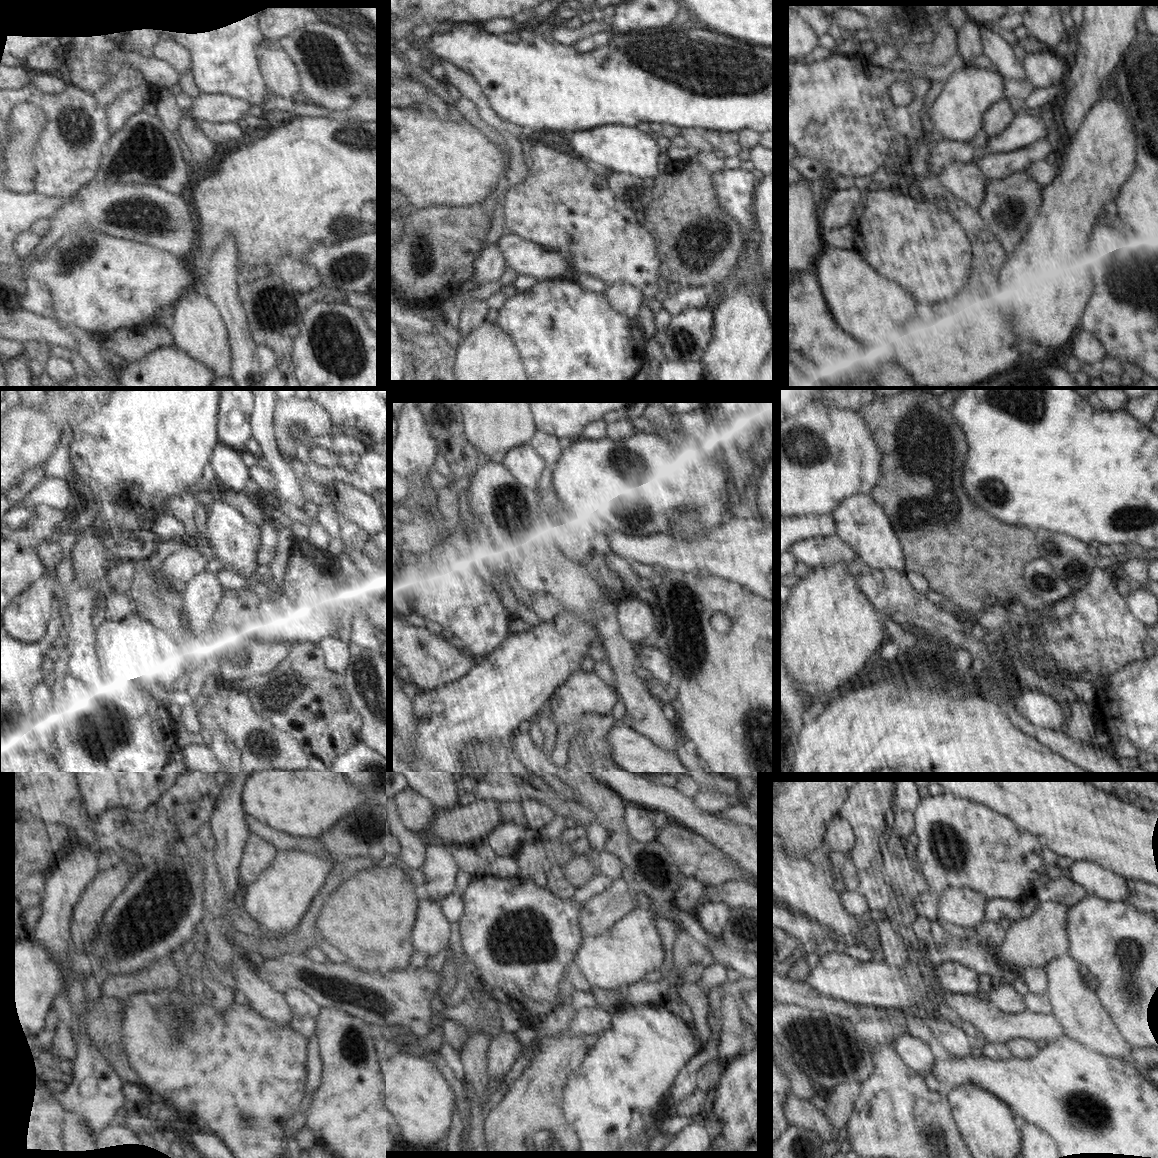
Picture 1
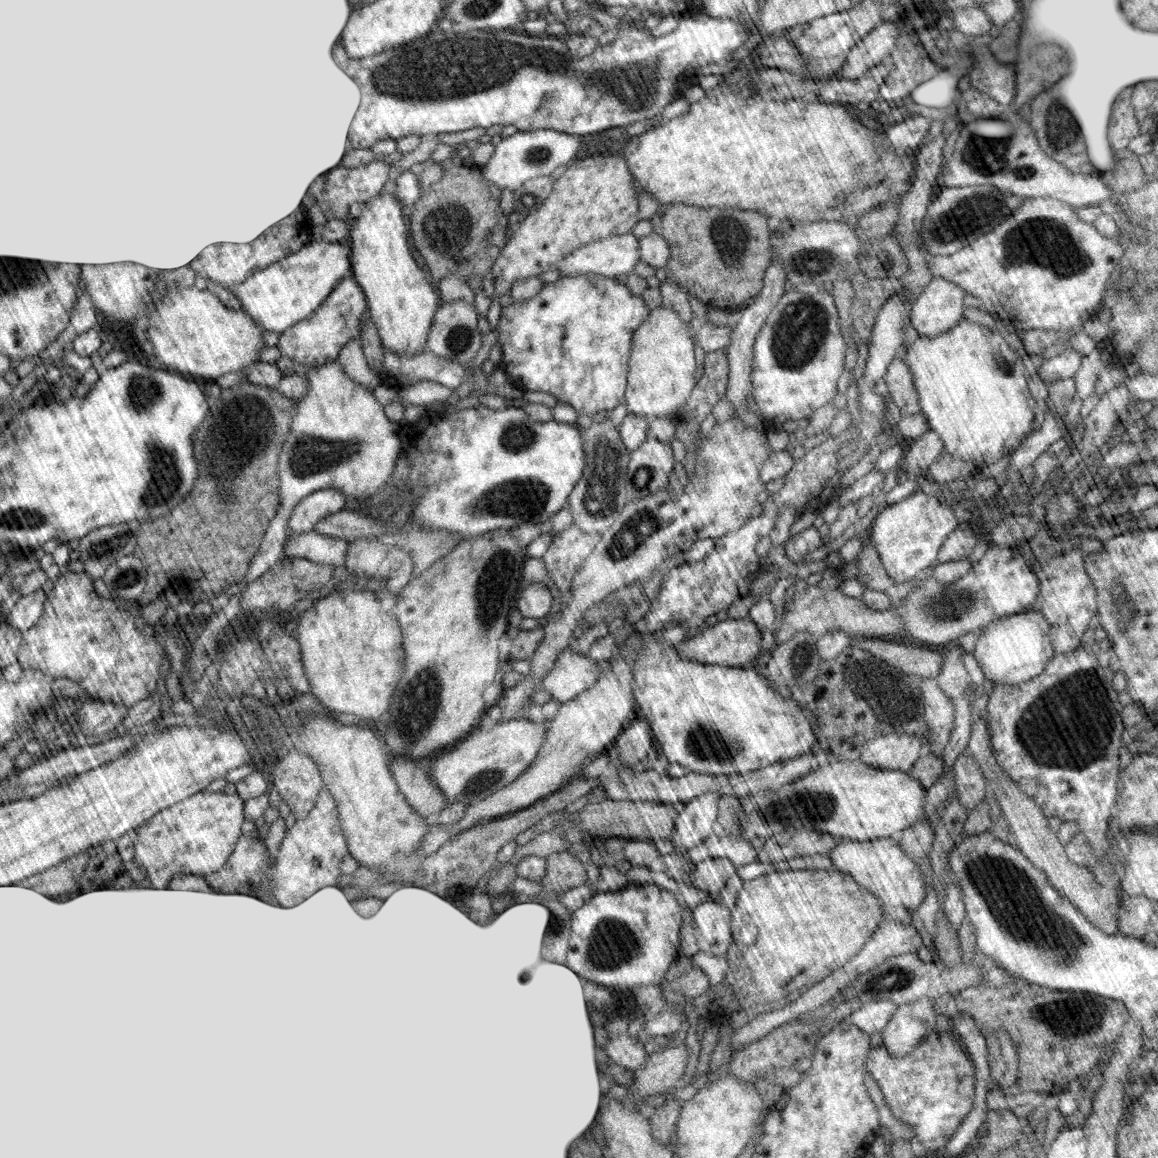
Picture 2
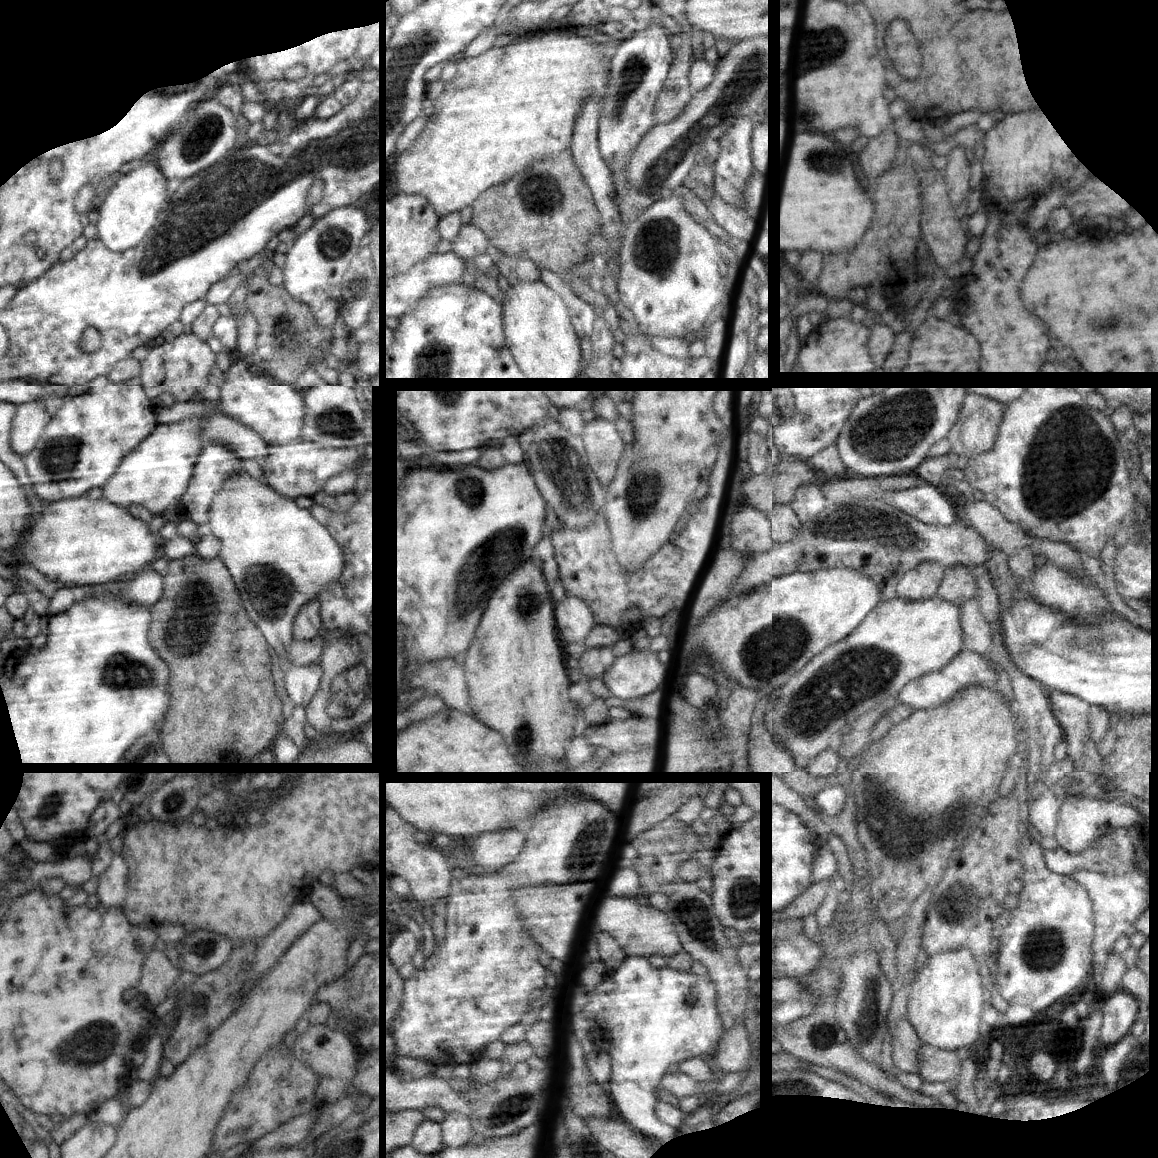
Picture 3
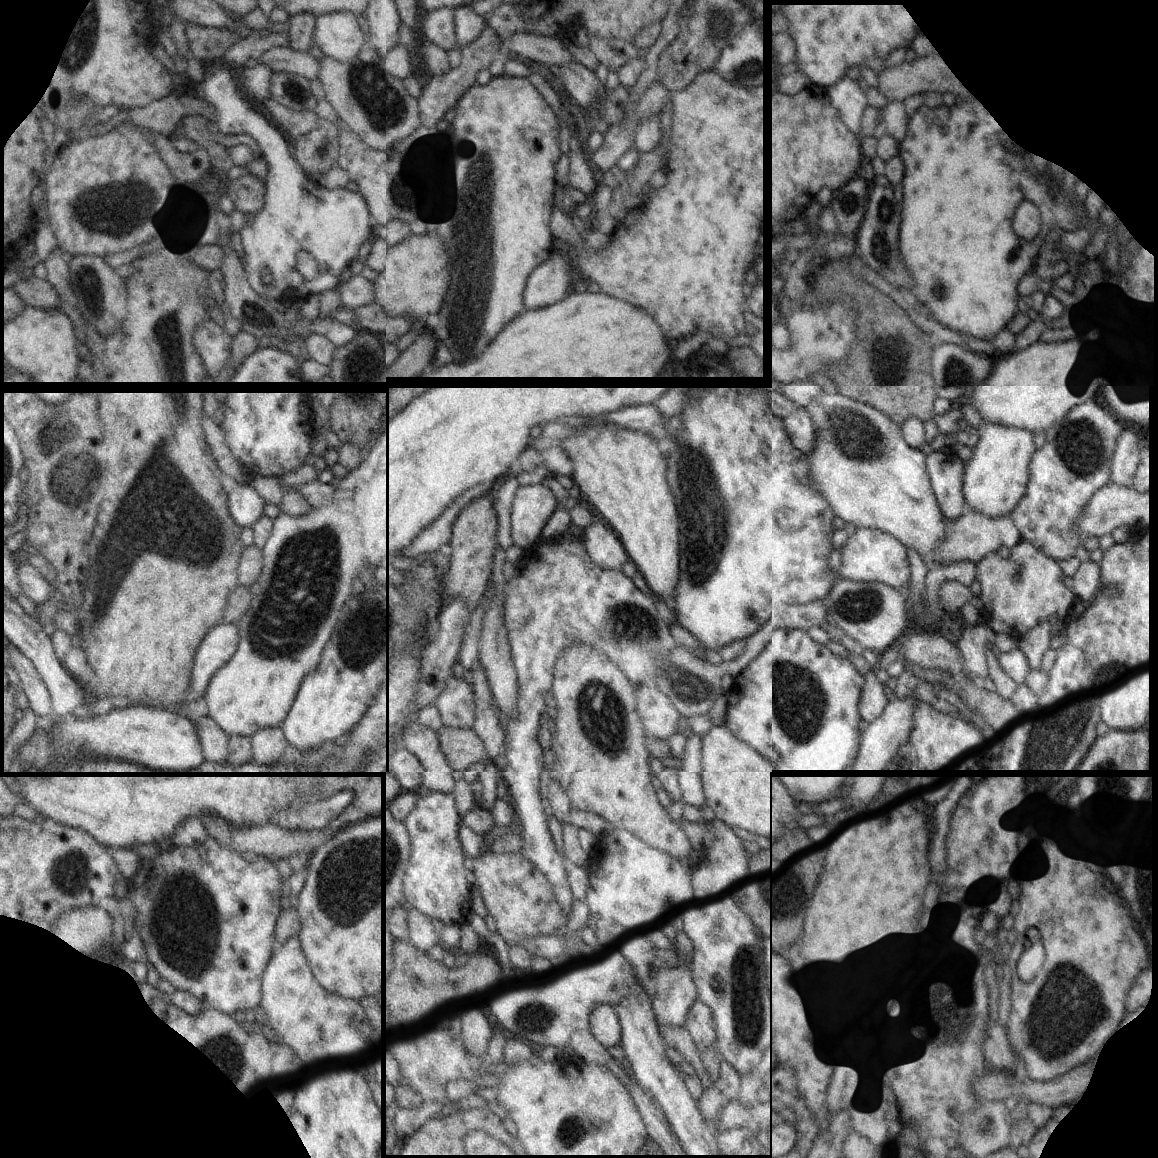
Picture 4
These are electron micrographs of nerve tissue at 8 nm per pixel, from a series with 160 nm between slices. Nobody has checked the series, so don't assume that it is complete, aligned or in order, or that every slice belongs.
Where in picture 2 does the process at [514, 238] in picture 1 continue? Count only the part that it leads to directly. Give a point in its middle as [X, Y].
[618, 254]

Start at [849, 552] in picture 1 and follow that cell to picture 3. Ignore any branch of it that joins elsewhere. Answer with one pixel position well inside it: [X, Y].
[303, 682]

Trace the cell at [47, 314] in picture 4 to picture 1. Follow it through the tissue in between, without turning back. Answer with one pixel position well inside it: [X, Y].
[416, 1094]

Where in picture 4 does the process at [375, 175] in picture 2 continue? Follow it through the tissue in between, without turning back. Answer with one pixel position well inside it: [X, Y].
[1027, 588]

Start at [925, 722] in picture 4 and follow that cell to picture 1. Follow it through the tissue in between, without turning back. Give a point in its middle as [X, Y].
[620, 149]

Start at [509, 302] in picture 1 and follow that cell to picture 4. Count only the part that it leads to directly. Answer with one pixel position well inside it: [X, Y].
[791, 703]

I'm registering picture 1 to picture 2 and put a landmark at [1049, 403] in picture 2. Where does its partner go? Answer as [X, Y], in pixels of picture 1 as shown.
[101, 410]

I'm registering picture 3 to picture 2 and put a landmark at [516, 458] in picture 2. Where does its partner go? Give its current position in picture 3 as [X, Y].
[489, 511]

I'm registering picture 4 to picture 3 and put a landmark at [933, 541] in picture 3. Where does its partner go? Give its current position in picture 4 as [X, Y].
[263, 791]

